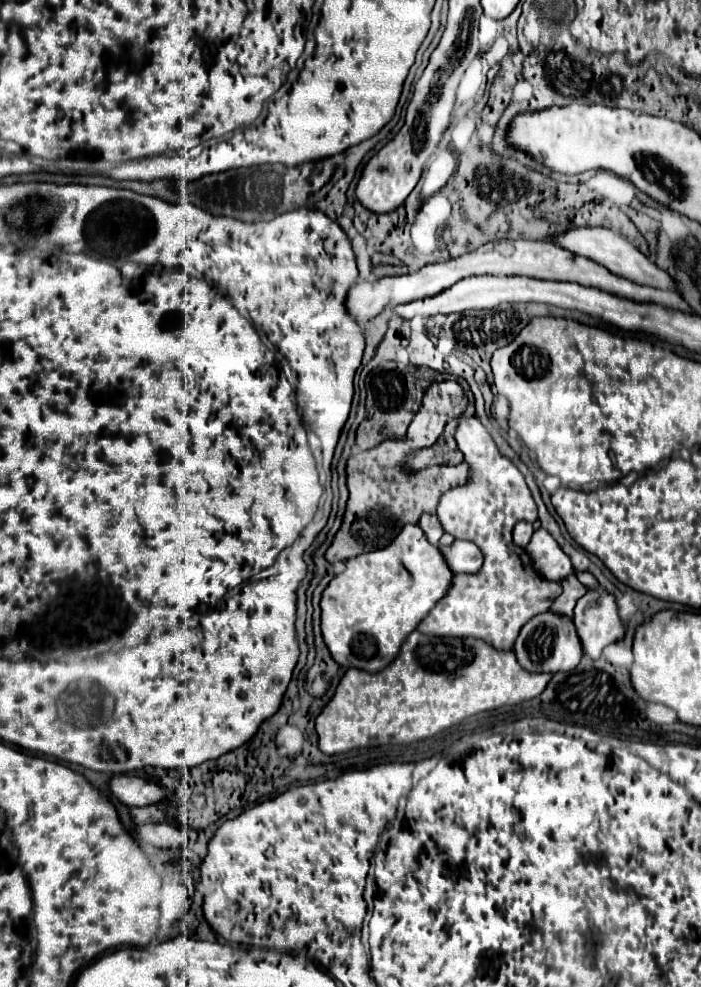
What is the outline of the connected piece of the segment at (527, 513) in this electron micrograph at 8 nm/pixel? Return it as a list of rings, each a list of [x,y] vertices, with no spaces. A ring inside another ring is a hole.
[[[475,417],[459,423],[455,439],[465,455],[465,463],[471,467],[471,477],[467,485],[455,487],[441,497],[437,517],[443,529],[455,539],[473,541],[483,551],[485,563],[477,575],[453,577],[449,591],[417,625],[417,631],[435,637],[473,637],[489,643],[497,651],[509,651],[521,627],[531,617],[549,611],[552,604],[547,601],[553,603],[563,593],[563,587],[557,581],[539,577],[527,551],[517,547],[511,539],[517,521],[530,519],[533,523],[538,519],[537,505],[519,469],[499,453],[493,439]],[[477,473],[483,475],[483,481],[473,477]]]

